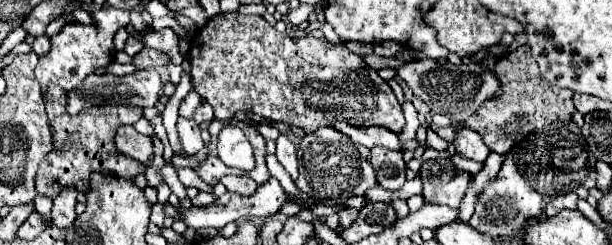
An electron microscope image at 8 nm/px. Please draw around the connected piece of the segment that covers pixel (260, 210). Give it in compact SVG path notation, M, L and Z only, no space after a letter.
M271 177L251 197L243 197L243 195L237 195L237 193L225 193L213 205L207 205L207 207L195 207L193 205L191 209L181 209L181 207L173 207L171 203L165 203L163 205L163 211L173 221L183 221L191 229L203 229L203 227L223 229L231 221L247 221L247 219L253 219L253 217L269 217L269 215L275 215L283 207L285 201L287 201L287 197L285 197L283 187L279 185L279 181L275 177Z

